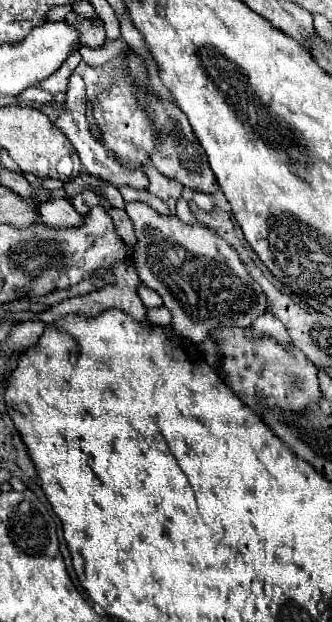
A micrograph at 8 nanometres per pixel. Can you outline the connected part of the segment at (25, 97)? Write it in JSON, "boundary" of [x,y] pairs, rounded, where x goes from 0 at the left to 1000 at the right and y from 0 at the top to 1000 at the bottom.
{"boundary":[[[111,138],[84,140],[72,148],[60,148],[48,154],[54,170],[90,170],[90,174],[120,174],[120,170],[145,170],[145,167],[169,167],[163,154],[145,151],[139,145],[127,145]]]}

